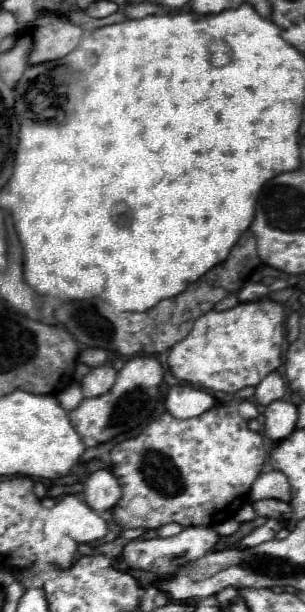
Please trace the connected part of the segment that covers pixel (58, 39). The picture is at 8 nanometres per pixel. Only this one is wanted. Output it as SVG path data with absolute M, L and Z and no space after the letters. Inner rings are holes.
M40 17L34 21L34 51L28 63L38 65L46 61L56 61L66 57L78 47L82 39L82 29L74 23L64 23L52 17Z

